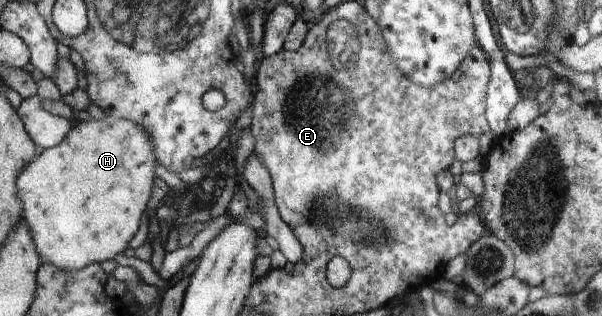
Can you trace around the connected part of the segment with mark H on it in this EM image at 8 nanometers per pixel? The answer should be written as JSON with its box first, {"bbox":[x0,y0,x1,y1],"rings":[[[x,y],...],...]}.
{"bbox":[16,115,155,270],"rings":[[[106,115],[101,119],[91,118],[89,120],[74,120],[73,128],[64,138],[52,148],[44,149],[40,156],[28,163],[24,167],[23,173],[19,175],[19,181],[16,183],[17,191],[23,203],[23,221],[28,225],[32,232],[32,238],[35,240],[36,249],[40,252],[41,258],[50,264],[56,265],[62,270],[81,270],[85,266],[101,261],[111,260],[115,255],[119,255],[127,243],[133,239],[133,235],[137,233],[139,221],[143,217],[143,211],[149,203],[149,195],[153,189],[153,179],[155,179],[155,157],[153,157],[153,146],[151,136],[139,124],[130,122],[128,119],[118,118]]]}

